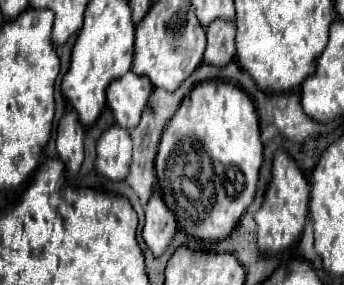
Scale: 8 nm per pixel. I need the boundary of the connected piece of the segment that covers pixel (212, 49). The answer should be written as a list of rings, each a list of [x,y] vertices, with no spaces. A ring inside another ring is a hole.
[[[216,19],[206,29],[208,45],[204,53],[204,63],[226,65],[236,55],[236,27],[230,21]]]

